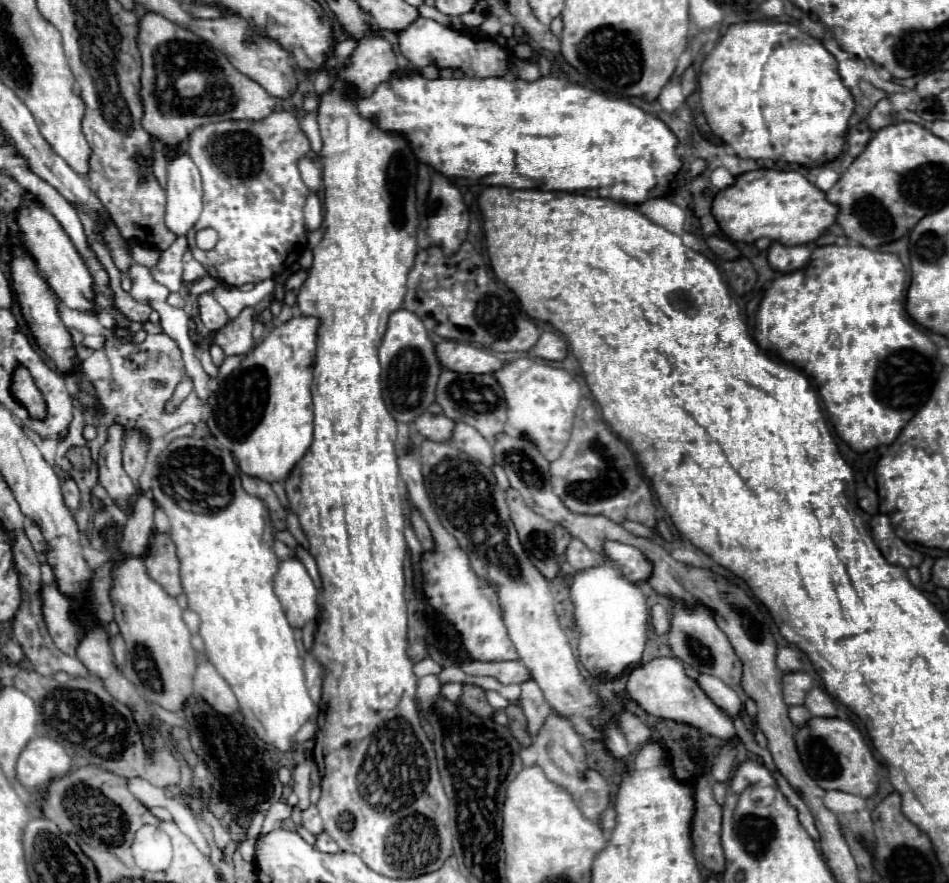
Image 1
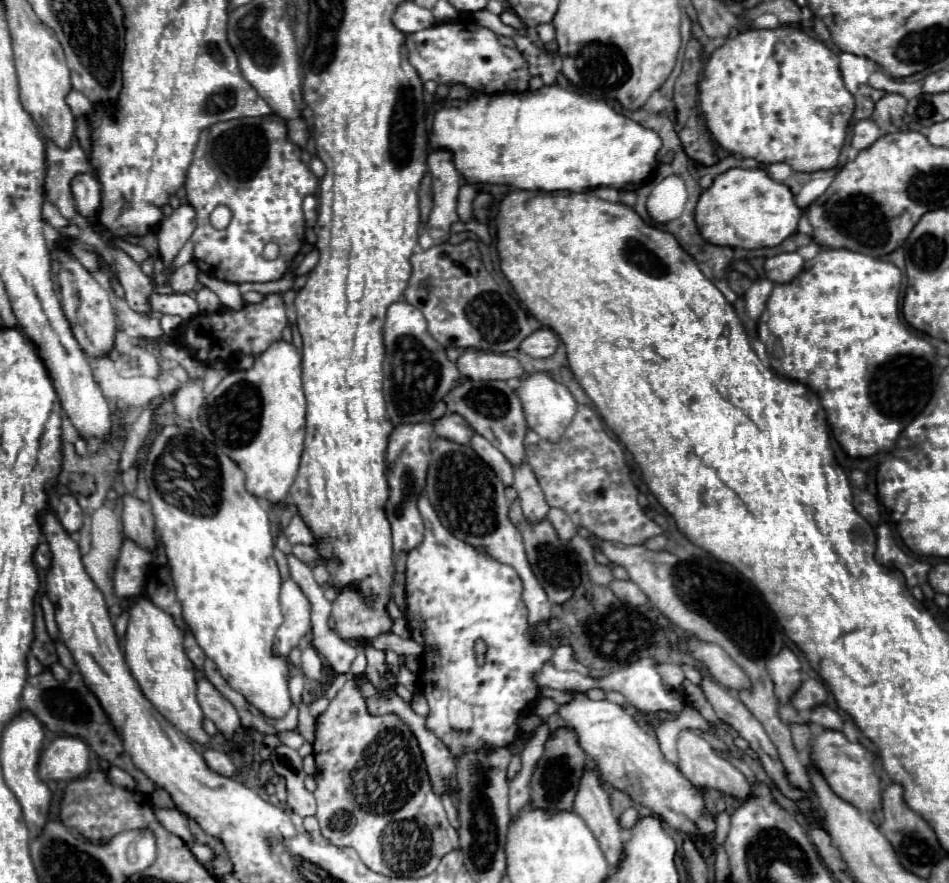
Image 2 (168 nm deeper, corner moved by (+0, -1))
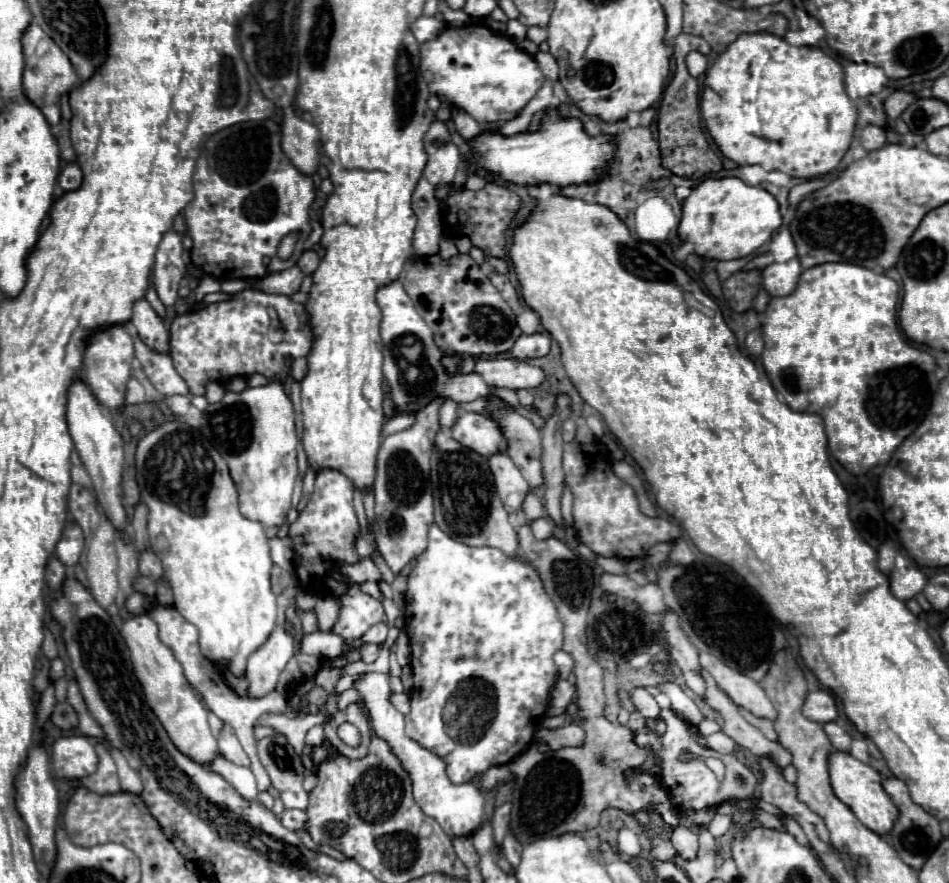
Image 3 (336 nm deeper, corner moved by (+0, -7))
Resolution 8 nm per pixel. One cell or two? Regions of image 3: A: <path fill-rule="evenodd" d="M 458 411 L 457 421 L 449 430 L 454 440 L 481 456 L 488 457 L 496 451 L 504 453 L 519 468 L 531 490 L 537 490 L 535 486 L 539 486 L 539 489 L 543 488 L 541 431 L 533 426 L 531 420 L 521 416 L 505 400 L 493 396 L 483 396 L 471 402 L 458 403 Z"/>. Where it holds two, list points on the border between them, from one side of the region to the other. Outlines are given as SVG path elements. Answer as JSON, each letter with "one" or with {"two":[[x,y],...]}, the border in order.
{"A":{"two":[[459,412],[470,411],[489,417],[499,427],[506,441],[504,453]]}}

